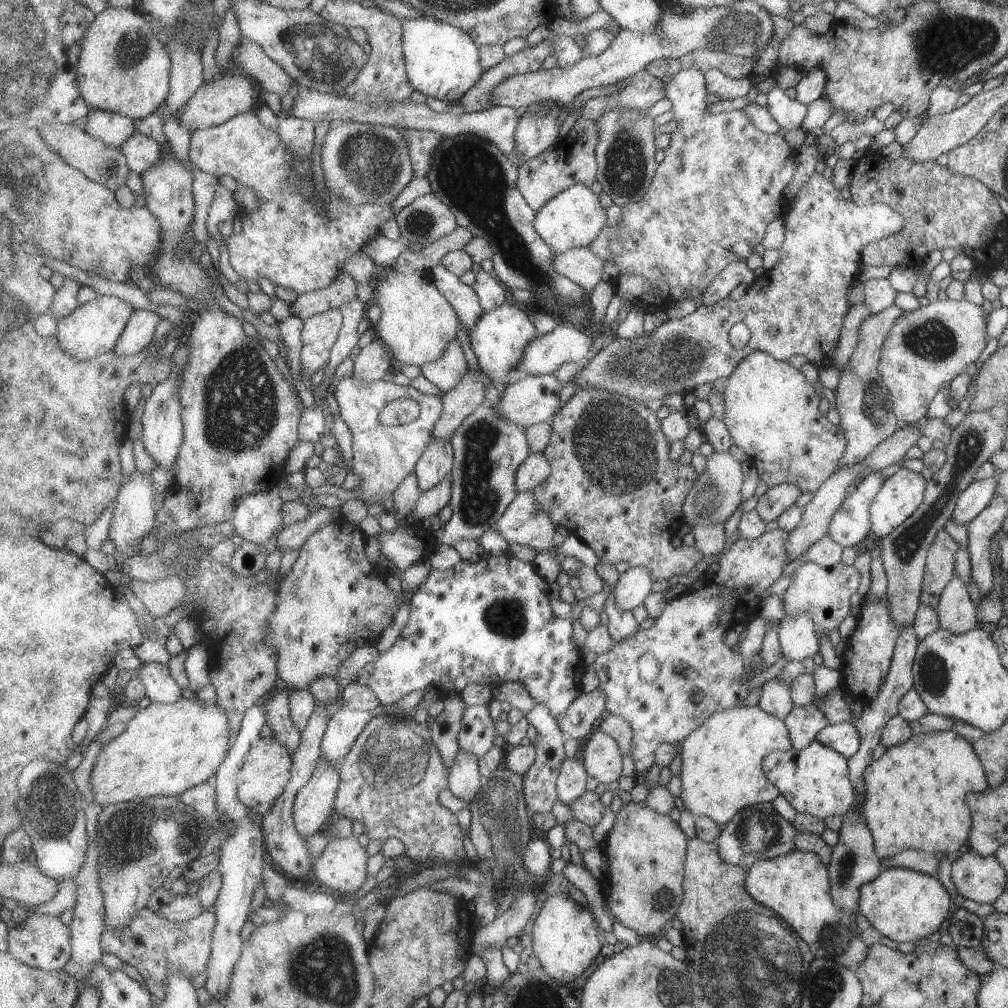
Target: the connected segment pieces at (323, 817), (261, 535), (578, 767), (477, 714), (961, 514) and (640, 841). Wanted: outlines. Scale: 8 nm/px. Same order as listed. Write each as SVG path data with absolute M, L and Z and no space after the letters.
M321 758L313 777L299 792L294 808L297 830L305 840L320 834L331 820L340 784L340 769Z
M277 485L272 491L244 494L235 504L236 516L233 526L244 540L265 544L279 528L284 528L283 498Z
M582 755L566 757L558 781L558 798L570 808L579 796L587 792L587 778L589 776Z
M488 704L469 706L464 711L459 736L460 748L465 752L473 752L479 759L495 744L497 738L496 724L489 714Z
M998 471L985 480L974 480L961 492L950 517L955 524L966 526L989 505L989 501L995 497L997 476L999 476Z
M646 802L644 803L627 803L622 809L616 814L616 819L614 822L614 827L608 833L608 837L605 839L603 844L603 850L606 852L607 860L609 860L609 883L611 884L611 888L609 888L609 896L607 898L607 905L614 916L614 918L619 921L625 927L632 929L636 934L639 934L641 938L645 938L647 936L661 936L663 934L663 926L669 922L669 920L673 920L677 917L677 912L679 912L681 908L681 904L683 904L683 898L685 898L685 890L683 889L683 882L685 881L685 863L688 856L688 837L687 834L680 828L680 824L678 822L673 821L669 814L660 814L655 810L652 810L647 806Z

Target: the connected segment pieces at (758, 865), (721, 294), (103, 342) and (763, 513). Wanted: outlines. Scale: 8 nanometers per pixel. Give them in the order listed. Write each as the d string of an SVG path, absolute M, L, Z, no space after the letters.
M789 850L787 854L773 858L759 858L747 870L746 888L758 904L772 910L779 919L797 932L797 936L808 945L813 957L827 958L819 934L827 924L837 924L843 910L833 904L829 896L827 866L813 852Z
M733 262L725 271L713 280L713 286L709 286L702 294L703 305L711 305L728 298L729 294L739 286L745 283L748 286L754 284L756 280L753 270L747 266L746 262Z
M101 294L99 299L78 305L72 314L59 319L57 338L61 340L61 346L65 346L65 352L81 360L90 360L101 354L112 353L127 324L136 314L137 310L129 302L115 295Z
M782 483L769 487L758 497L756 510L765 523L776 520L796 503L802 491L795 484Z

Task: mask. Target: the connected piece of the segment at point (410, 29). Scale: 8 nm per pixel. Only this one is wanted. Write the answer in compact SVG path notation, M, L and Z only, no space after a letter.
M428 17L403 18L403 44L409 81L425 96L459 103L484 76L481 47L465 30L451 24Z

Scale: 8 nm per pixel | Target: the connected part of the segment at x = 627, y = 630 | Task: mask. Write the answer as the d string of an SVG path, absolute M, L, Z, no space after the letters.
M609 590L604 601L605 611L608 615L608 632L614 640L625 640L639 632L639 624L629 610L621 610L615 598L615 590Z

